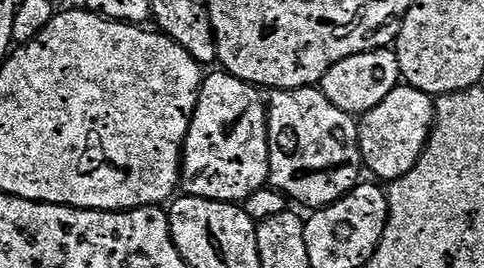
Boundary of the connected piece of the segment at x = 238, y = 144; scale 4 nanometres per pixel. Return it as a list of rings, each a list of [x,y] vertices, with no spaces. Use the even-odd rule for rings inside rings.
[[[217,72],[203,78],[192,126],[188,128],[188,138],[184,140],[182,189],[190,197],[244,203],[250,195],[269,184],[271,147],[268,139],[268,106],[265,94],[257,86],[238,79],[232,73]]]

